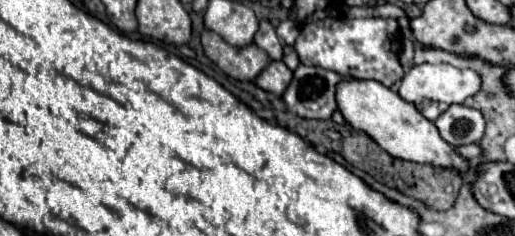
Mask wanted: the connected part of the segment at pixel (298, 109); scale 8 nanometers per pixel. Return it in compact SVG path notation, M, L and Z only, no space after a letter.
M299 65L283 93L289 111L305 119L331 119L337 111L337 85L349 77L323 67Z

